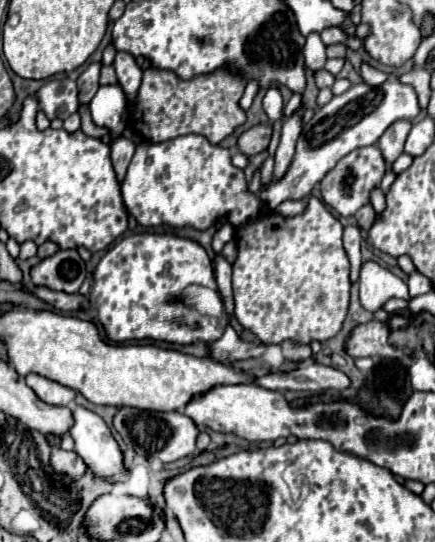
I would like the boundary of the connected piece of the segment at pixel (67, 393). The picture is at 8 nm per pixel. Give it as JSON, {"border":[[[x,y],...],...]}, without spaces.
{"border":[[[29,374],[25,376],[27,380],[27,386],[47,404],[71,404],[73,398],[75,398],[75,392],[71,388],[65,388],[63,384],[57,384],[45,376],[39,376],[39,374]]]}

